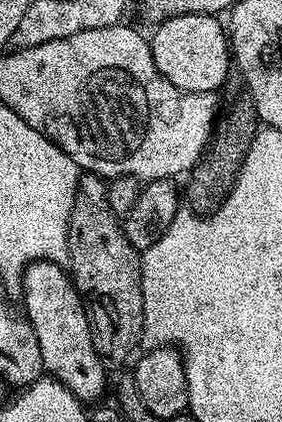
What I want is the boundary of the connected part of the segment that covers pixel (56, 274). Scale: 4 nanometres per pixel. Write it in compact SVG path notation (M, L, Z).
M31 262L23 274L22 294L23 306L27 309L25 317L31 323L33 332L37 336L37 344L41 344L41 360L44 371L61 384L65 384L65 388L69 388L69 392L73 392L73 396L77 396L79 401L84 404L90 403L90 398L101 397L103 389L107 386L108 367L99 357L91 335L91 320L87 313L87 307L82 294L75 289L75 283L70 273L56 262Z

